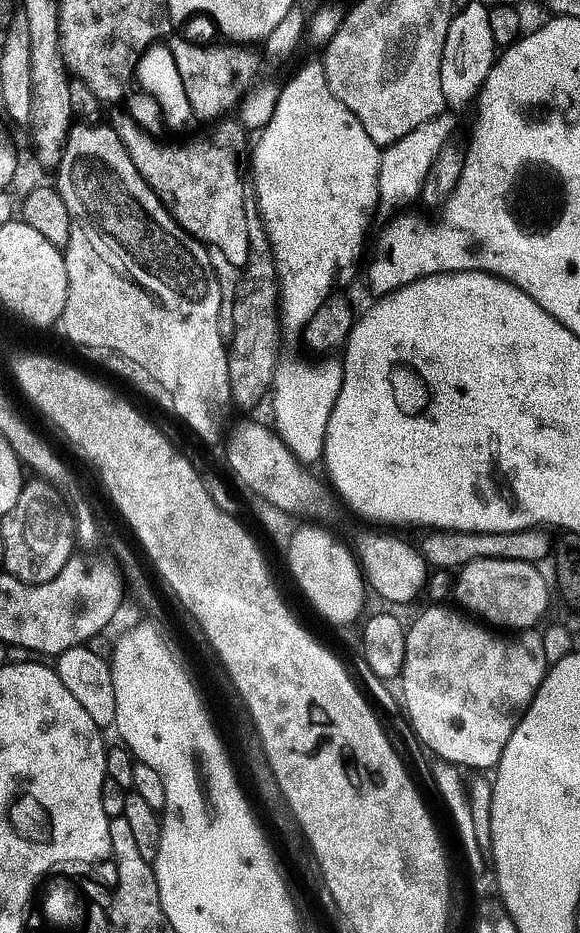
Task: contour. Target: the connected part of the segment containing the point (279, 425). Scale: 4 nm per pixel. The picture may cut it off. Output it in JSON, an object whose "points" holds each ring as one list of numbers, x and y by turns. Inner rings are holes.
{"points":[[324,358,317,368,306,364,288,364,277,367,276,383,270,393,272,416,276,419,274,431,286,447,307,466,319,465,324,458,326,426,330,426,330,414,342,394,344,366,339,359]]}

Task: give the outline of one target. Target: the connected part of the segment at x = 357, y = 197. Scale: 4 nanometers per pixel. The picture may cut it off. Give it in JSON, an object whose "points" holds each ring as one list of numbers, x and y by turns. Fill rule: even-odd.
{"points":[[320,62,306,65,285,88,279,89,274,118,270,118,270,126,259,133,258,140,254,198,260,206,260,217,270,234,278,262,282,324,287,331,289,328,299,333,308,327,320,307,332,299,340,275,350,271,364,252,368,227,380,204,382,149,366,134,356,115,334,98]]}

